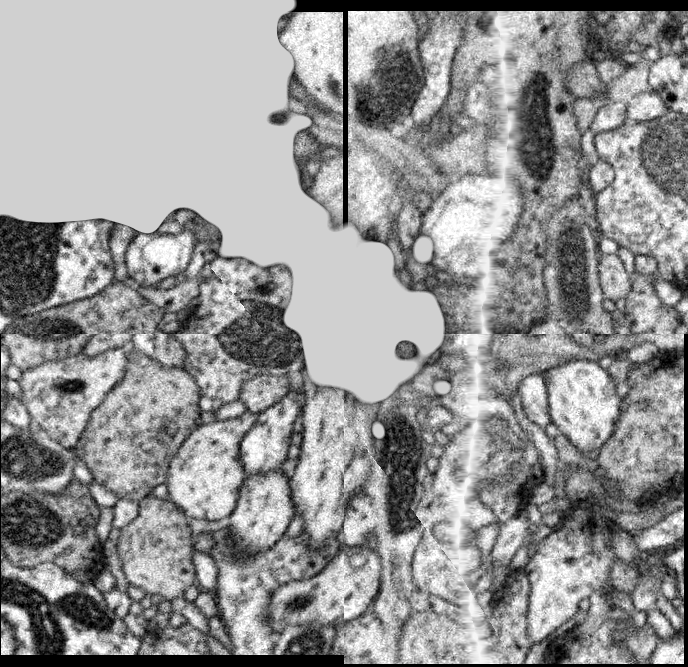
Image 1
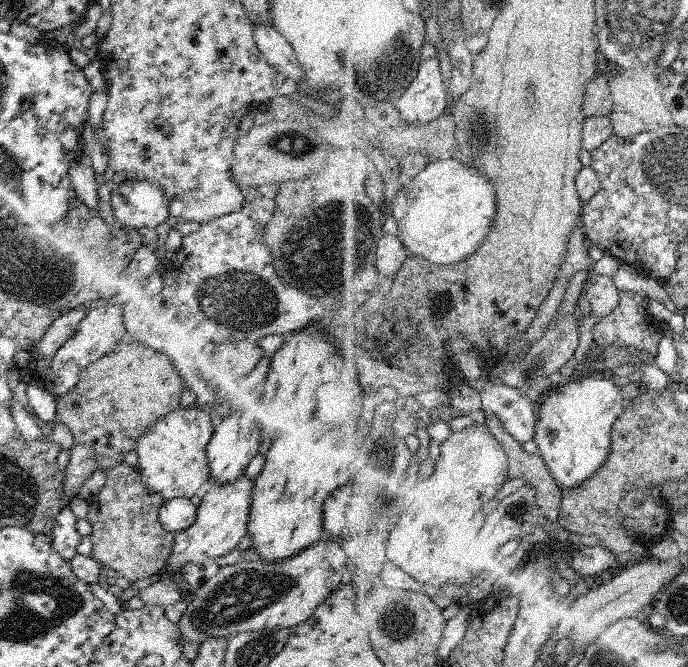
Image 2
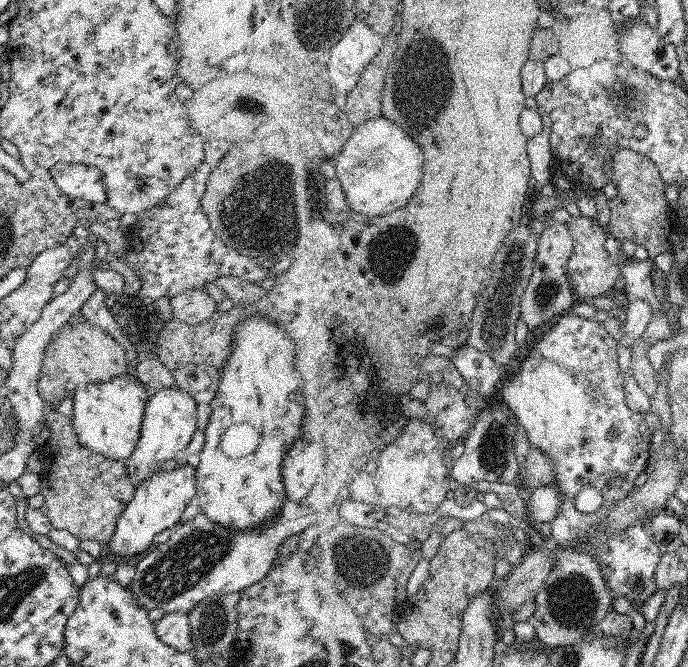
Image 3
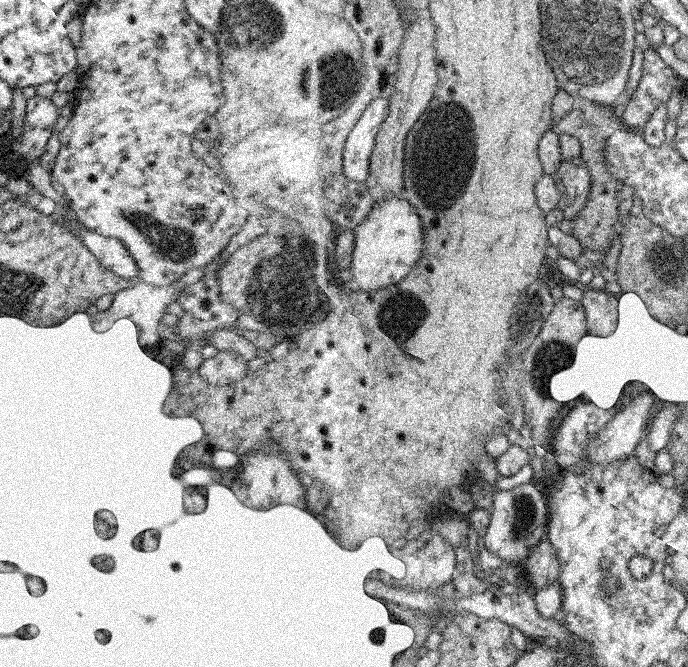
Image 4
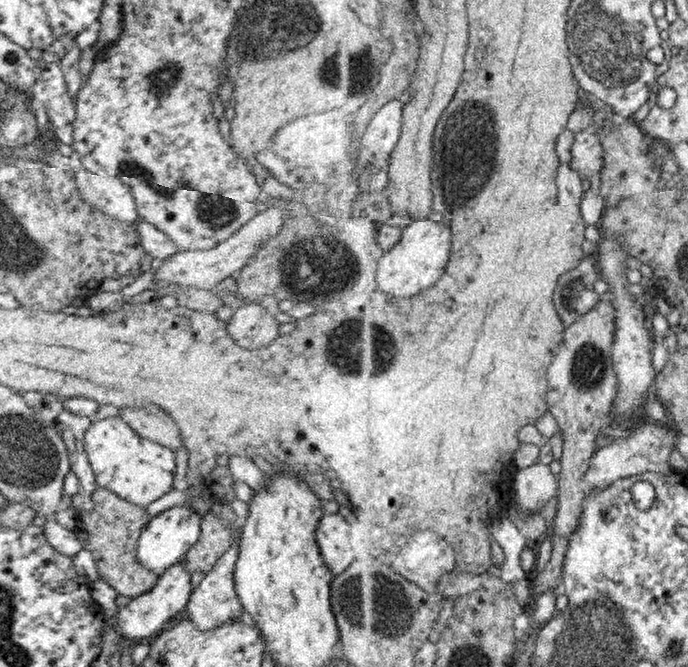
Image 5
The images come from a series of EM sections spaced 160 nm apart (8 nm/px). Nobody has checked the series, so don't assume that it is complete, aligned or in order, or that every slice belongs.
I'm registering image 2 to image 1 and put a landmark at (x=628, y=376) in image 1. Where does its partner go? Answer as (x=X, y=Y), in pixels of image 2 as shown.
(x=613, y=395)

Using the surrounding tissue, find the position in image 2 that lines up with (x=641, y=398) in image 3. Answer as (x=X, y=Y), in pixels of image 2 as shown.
(x=674, y=469)

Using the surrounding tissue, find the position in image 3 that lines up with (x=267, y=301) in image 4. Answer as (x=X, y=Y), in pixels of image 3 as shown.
(x=233, y=228)

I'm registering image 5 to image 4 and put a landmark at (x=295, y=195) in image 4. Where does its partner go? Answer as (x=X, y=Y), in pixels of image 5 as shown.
(x=321, y=184)

